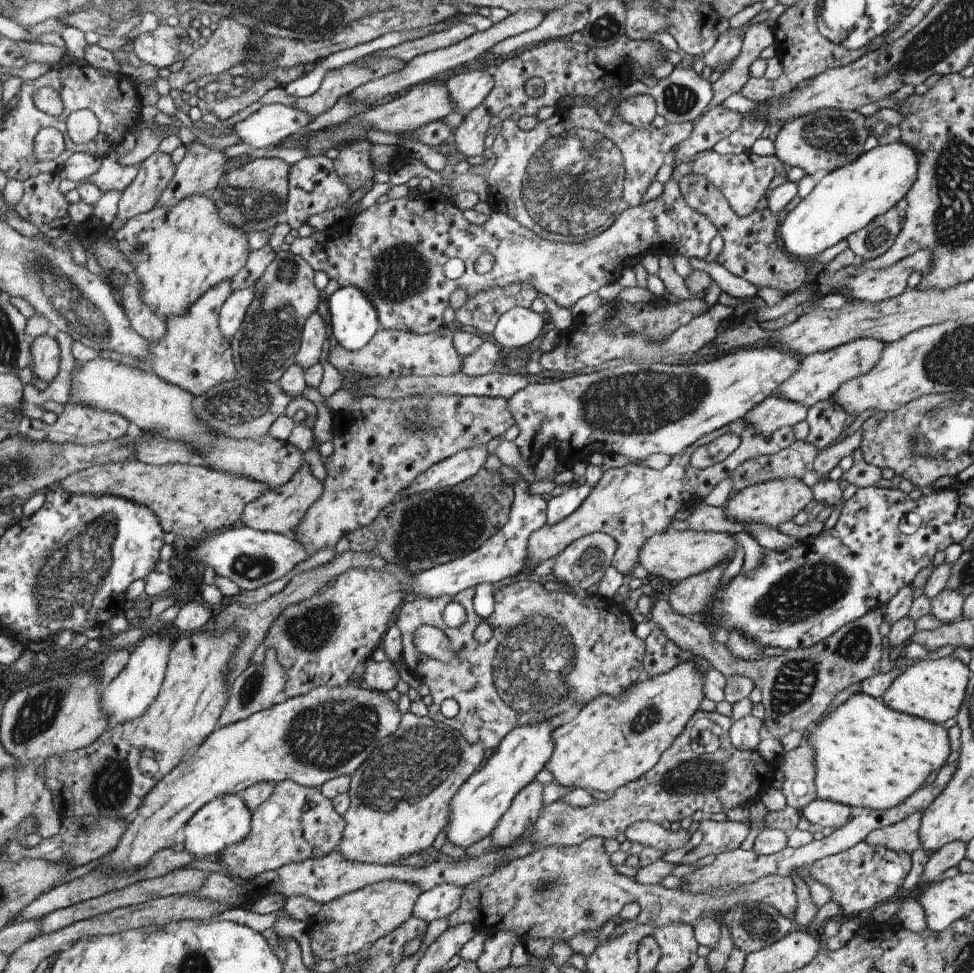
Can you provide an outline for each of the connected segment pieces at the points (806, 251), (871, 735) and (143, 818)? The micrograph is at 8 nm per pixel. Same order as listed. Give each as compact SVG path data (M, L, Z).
M900 140L890 144L878 144L870 150L861 153L849 164L843 165L829 173L816 177L812 190L788 213L779 216L778 235L783 248L793 258L807 258L823 252L825 248L833 246L836 242L846 239L847 235L857 232L869 224L876 216L887 212L906 195L916 179L918 158L916 152Z
M857 692L839 704L819 722L807 728L802 743L811 747L814 762L814 789L817 799L851 807L885 810L902 803L912 792L923 786L931 772L937 772L951 752L947 731L935 723L889 708L880 699Z
M345 684L335 688L329 685L316 688L307 694L291 697L284 703L279 702L273 708L258 712L248 719L218 727L146 796L118 847L111 856L100 860L97 869L111 869L116 874L117 871L145 866L159 851L171 848L179 841L183 828L198 814L198 810L220 796L239 794L263 781L278 784L291 779L309 788L321 788L331 779L352 776L370 758L374 748L387 736L394 734L401 724L401 718L397 704L383 691Z

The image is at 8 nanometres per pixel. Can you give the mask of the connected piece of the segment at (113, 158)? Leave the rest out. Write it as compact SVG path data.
M117 152L108 153L101 168L86 180L96 184L103 192L122 192L137 176L139 169L134 165L122 166L117 160L118 155Z

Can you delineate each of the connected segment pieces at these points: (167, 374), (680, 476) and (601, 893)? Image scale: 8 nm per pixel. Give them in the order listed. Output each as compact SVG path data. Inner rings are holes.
M232 279L222 280L199 297L183 314L166 319L168 331L160 339L148 340L152 352L150 359L136 359L107 348L96 349L81 341L75 341L73 345L75 358L83 363L95 359L109 359L134 369L157 374L168 383L192 392L195 397L199 396L217 387L218 384L229 383L239 377L232 340L229 340L223 332L220 319L223 305L233 293Z
M737 419L709 434L700 436L693 444L674 454L669 464L660 471L631 464L608 469L602 473L597 484L569 516L552 525L546 522L541 528L530 532L527 543L528 560L520 576L532 572L538 564L559 554L574 540L597 531L615 539L617 547L612 562L615 570L622 575L630 574L638 562L639 548L651 535L667 530L668 524L679 508L692 507L696 502L702 501L715 484L729 477L729 472L745 460L759 455L772 455L775 451L779 452L782 448L788 447L794 440L791 427L781 427L770 435L762 435L753 425L743 419ZM725 433L735 433L740 436L739 446L727 458L713 466L704 469L693 468L689 462L691 453L698 446L711 442Z
M601 837L585 839L581 844L570 847L551 845L539 847L525 856L513 859L491 874L479 877L475 882L466 884L462 888L458 907L448 914L448 927L459 923L471 923L477 932L483 931L488 936L496 931L511 930L518 938L528 936L535 939L551 939L552 941L568 941L578 933L589 931L599 932L607 920L618 914L624 904L637 902L643 910L643 922L651 920L653 926L665 926L669 923L688 923L692 925L701 916L715 916L730 908L747 901L757 901L772 906L781 916L793 920L796 909L794 884L790 876L780 877L769 875L761 877L755 883L745 885L726 884L719 888L710 888L699 894L692 895L681 889L666 889L661 885L642 885L632 877L616 874L608 861L608 853L601 844Z

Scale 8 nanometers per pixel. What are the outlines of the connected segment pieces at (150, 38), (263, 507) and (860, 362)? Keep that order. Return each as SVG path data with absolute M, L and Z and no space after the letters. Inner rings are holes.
M164 22L154 31L138 35L132 44L140 60L158 68L187 60L196 51L187 30Z
M305 463L287 484L267 492L261 499L249 504L241 522L247 527L262 531L291 534L291 528L297 524L299 526L307 511L323 496L324 482L313 474L310 464Z
M863 337L823 352L805 355L801 357L796 371L787 380L784 380L773 393L779 393L787 400L801 403L808 408L819 401L829 399L844 382L871 370L877 364L885 346L883 341L876 338Z

